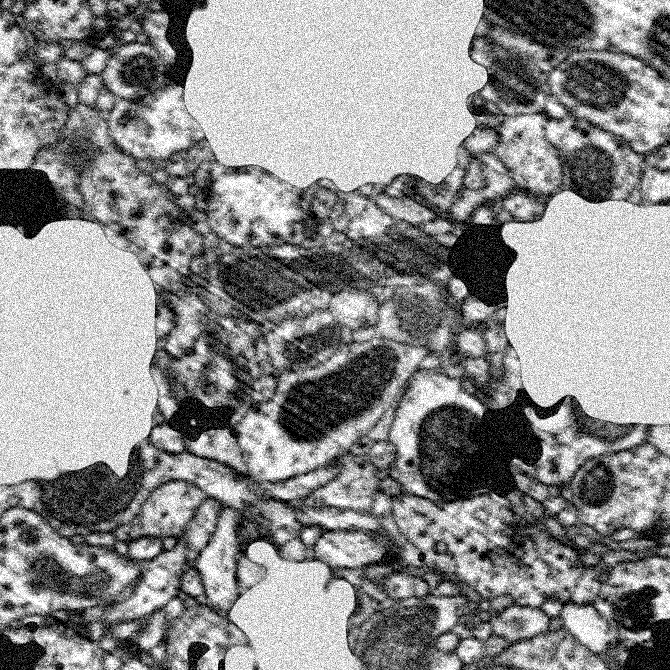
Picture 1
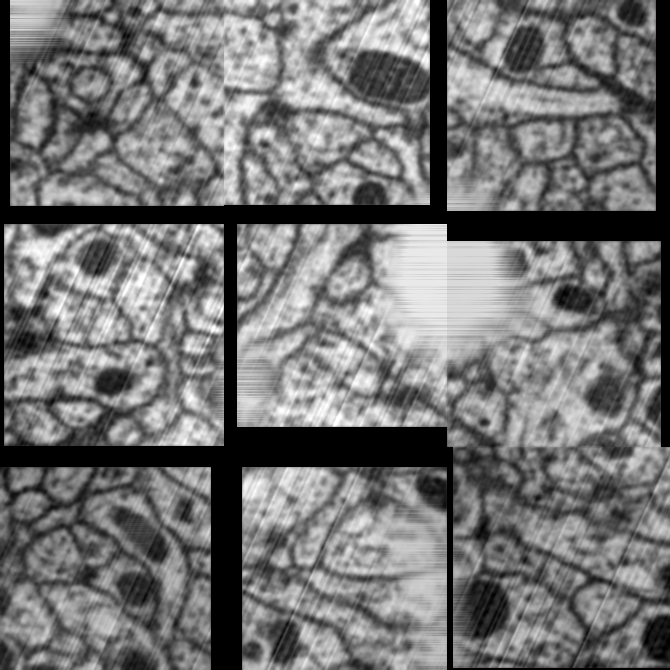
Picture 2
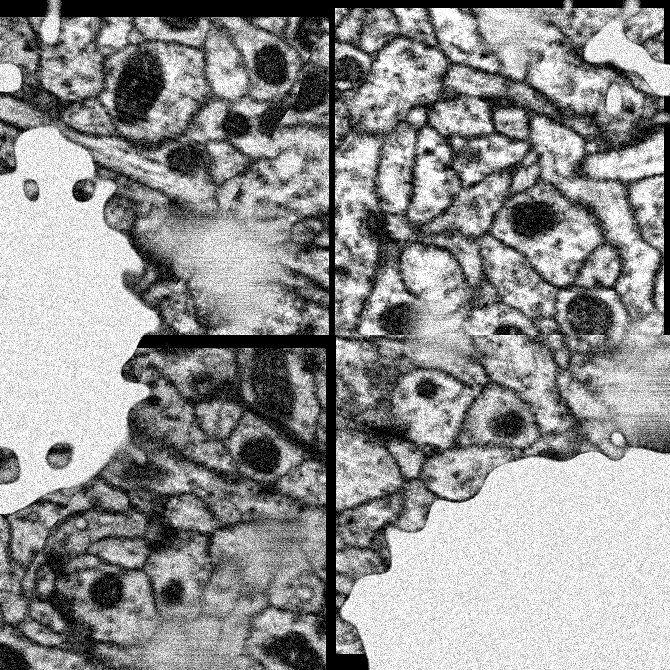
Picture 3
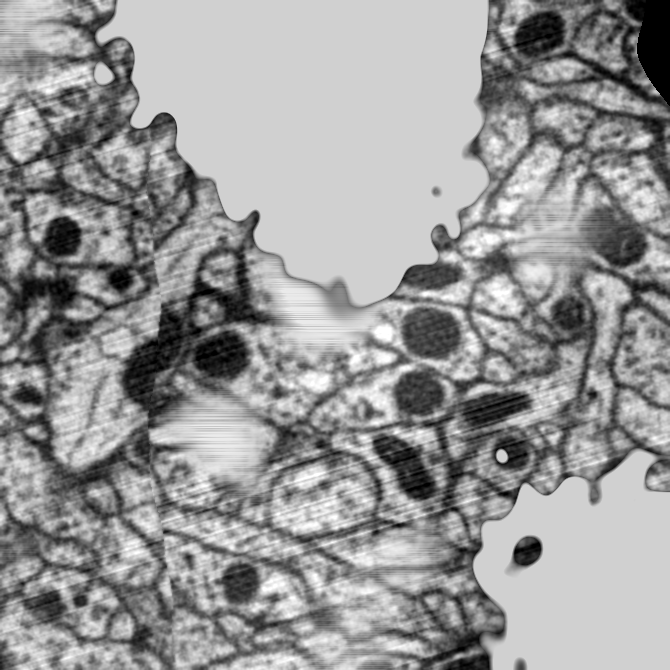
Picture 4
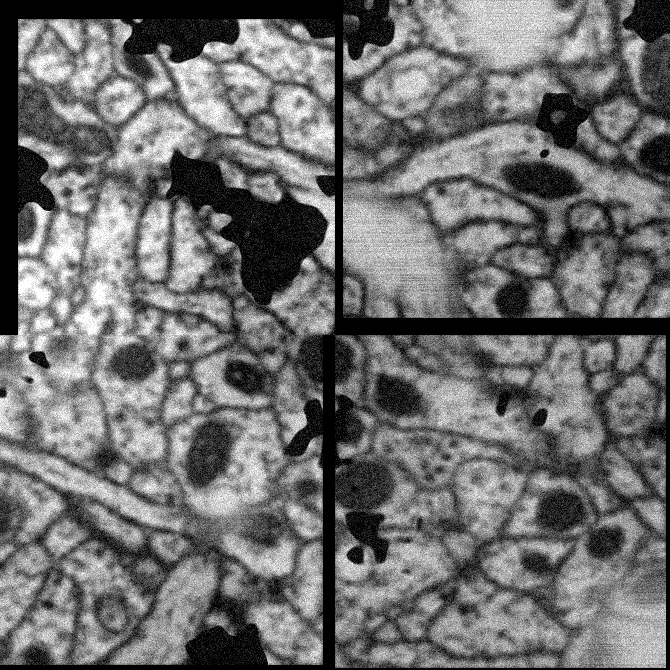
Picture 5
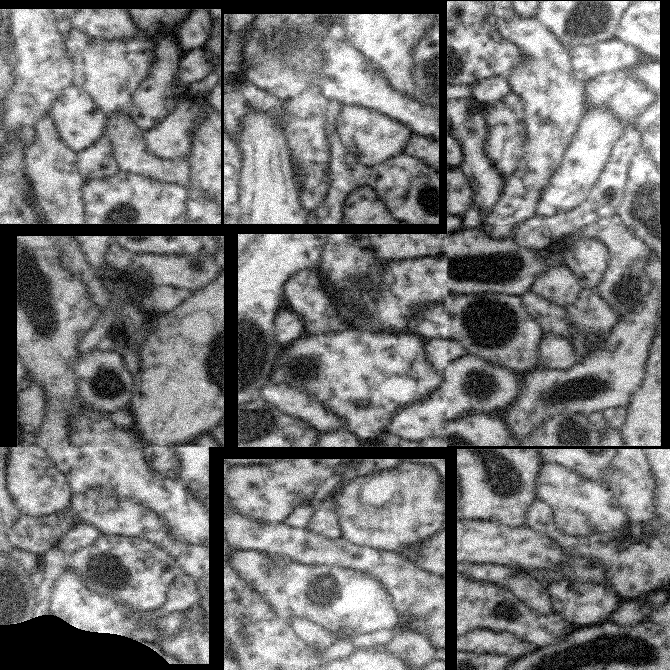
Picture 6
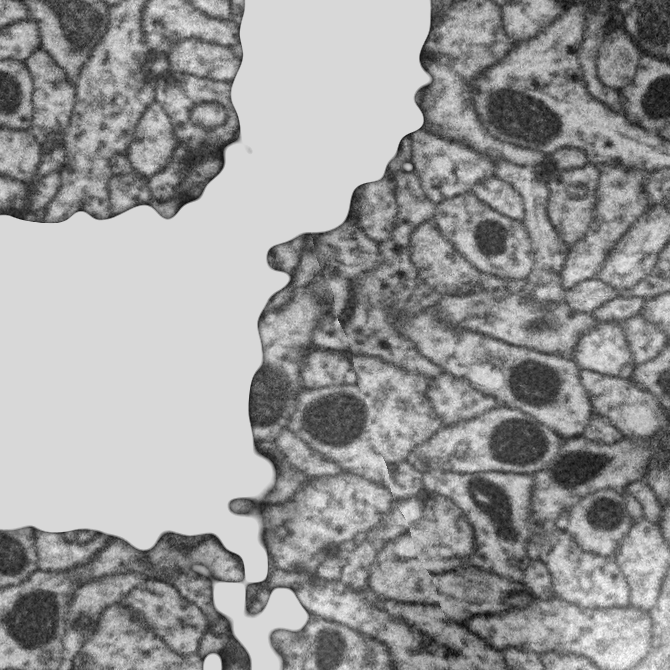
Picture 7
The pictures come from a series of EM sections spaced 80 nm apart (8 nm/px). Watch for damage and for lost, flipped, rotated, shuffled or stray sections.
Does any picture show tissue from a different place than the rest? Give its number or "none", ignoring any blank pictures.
1

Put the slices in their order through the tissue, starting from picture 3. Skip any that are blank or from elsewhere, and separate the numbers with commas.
3, 5, 2, 7, 4, 6

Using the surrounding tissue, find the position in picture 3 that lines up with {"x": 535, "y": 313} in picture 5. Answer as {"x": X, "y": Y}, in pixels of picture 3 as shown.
{"x": 130, "y": 603}

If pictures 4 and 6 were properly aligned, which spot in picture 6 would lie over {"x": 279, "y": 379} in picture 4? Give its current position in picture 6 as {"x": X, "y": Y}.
{"x": 364, "y": 389}

